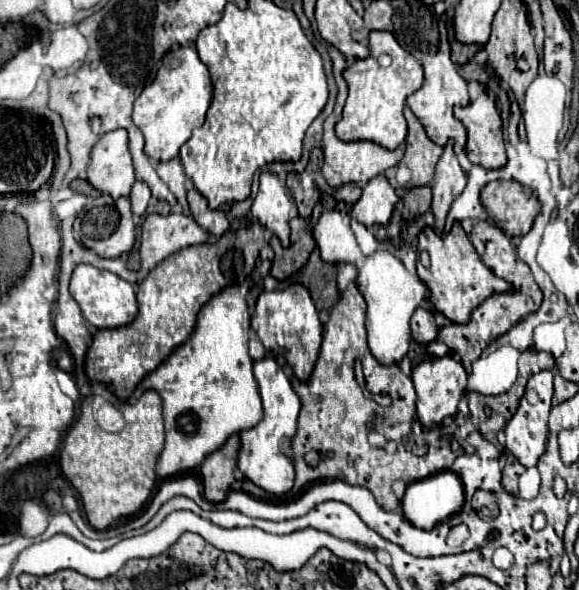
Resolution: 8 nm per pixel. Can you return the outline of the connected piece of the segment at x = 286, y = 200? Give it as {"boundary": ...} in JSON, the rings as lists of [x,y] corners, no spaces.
{"boundary":[[[262,171],[258,195],[252,203],[252,217],[260,221],[262,227],[272,231],[280,239],[282,247],[290,245],[288,221],[294,207],[294,199],[282,179],[276,173]]]}

